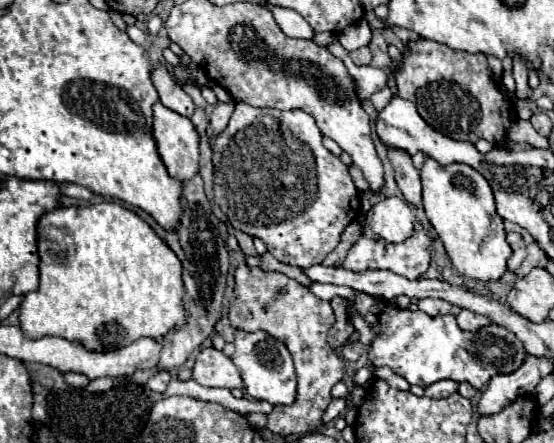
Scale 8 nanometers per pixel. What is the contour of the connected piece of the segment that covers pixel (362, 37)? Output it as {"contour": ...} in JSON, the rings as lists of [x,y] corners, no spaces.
{"contour":[[[362,18],[360,22],[354,22],[352,26],[348,26],[348,30],[344,30],[338,40],[348,52],[352,52],[360,46],[366,46],[370,42],[370,38],[372,38],[372,30],[370,30],[366,18]]]}

